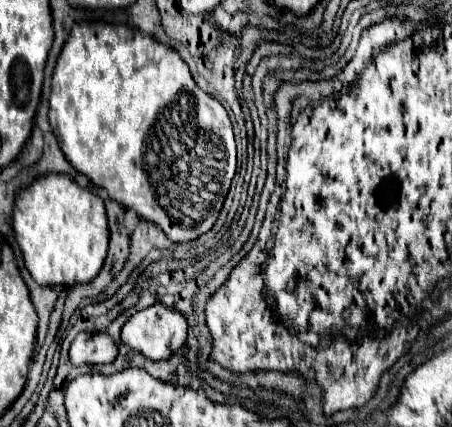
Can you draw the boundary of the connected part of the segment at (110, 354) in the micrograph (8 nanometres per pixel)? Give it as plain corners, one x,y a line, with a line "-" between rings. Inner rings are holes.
80,332
72,346
70,346
70,362
74,366
88,366
88,364
108,364
116,358
118,344
104,336
104,334
88,334

